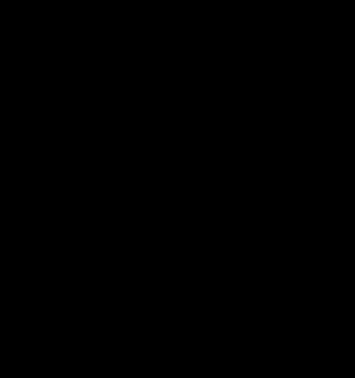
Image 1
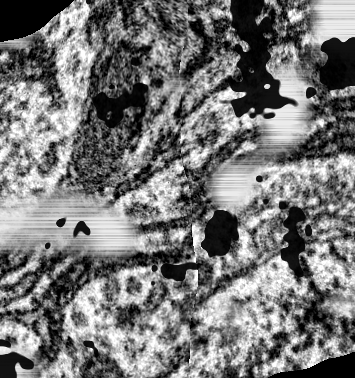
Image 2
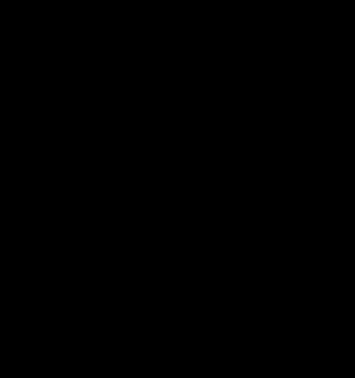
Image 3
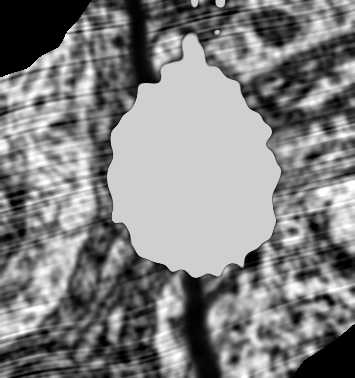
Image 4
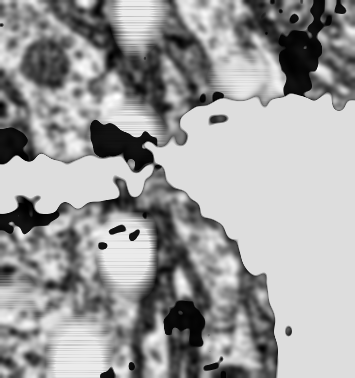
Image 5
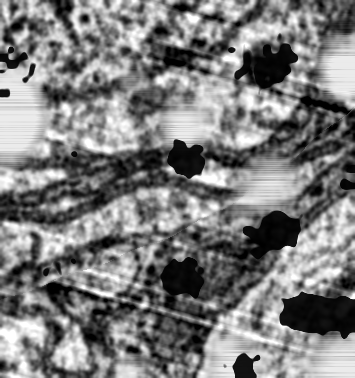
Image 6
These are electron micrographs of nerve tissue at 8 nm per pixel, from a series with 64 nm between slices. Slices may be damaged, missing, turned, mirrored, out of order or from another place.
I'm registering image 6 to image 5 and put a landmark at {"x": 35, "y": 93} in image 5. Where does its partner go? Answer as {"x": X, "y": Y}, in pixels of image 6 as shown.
{"x": 238, "y": 57}

